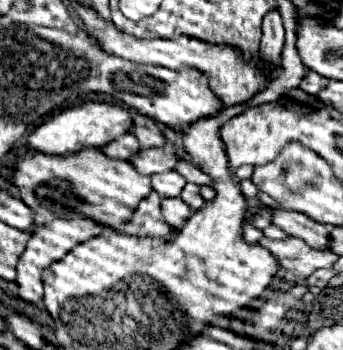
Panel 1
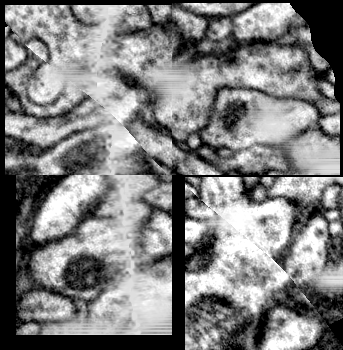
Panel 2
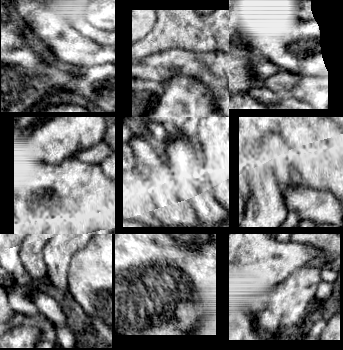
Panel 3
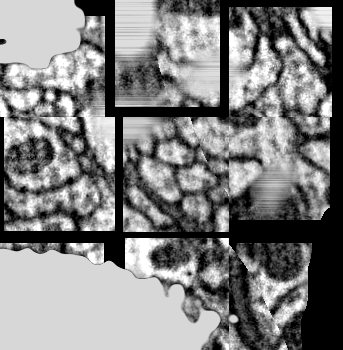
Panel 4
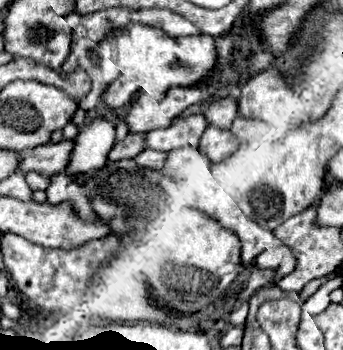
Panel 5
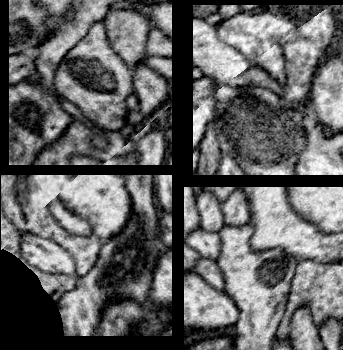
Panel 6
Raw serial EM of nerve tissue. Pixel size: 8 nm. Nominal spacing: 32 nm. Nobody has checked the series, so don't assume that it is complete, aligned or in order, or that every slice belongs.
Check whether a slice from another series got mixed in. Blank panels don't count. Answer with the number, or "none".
none

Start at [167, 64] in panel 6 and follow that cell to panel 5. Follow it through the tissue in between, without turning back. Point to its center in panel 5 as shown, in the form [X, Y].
[39, 182]

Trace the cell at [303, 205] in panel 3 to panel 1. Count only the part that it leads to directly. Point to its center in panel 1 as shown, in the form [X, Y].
[297, 227]

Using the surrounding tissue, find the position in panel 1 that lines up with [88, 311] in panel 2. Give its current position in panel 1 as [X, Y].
[36, 228]

